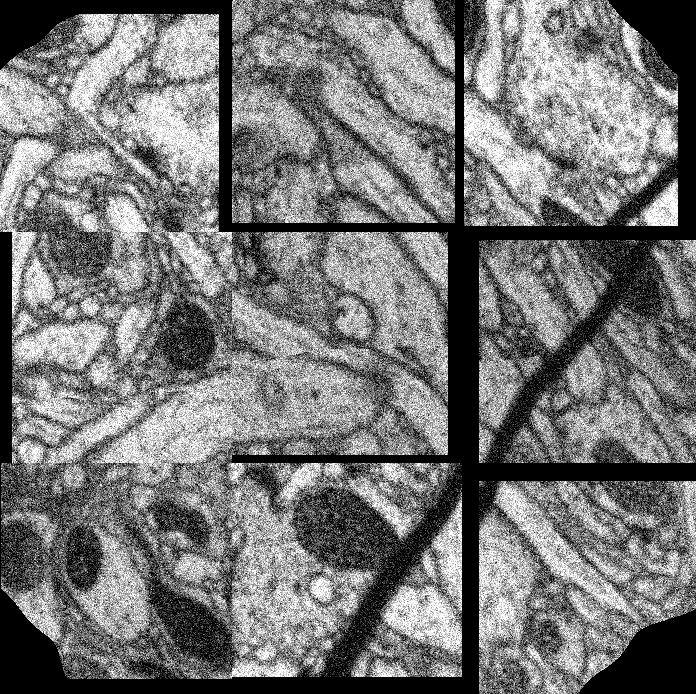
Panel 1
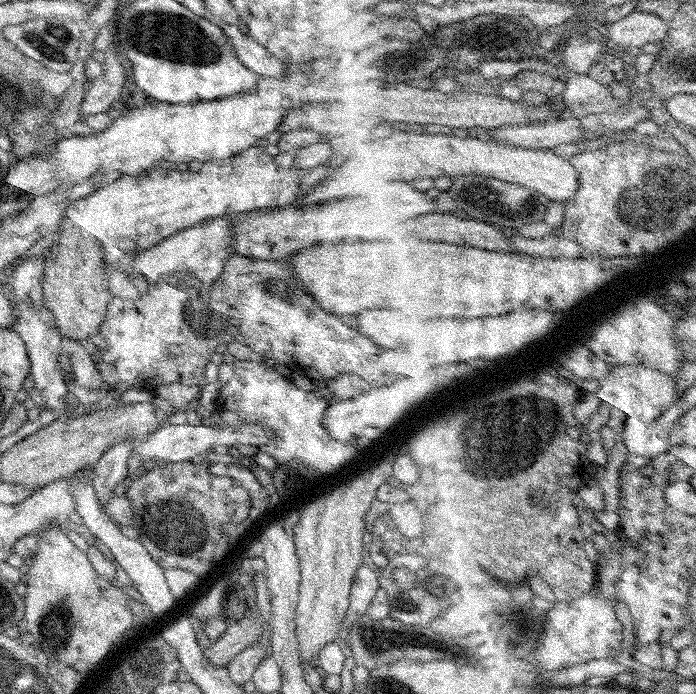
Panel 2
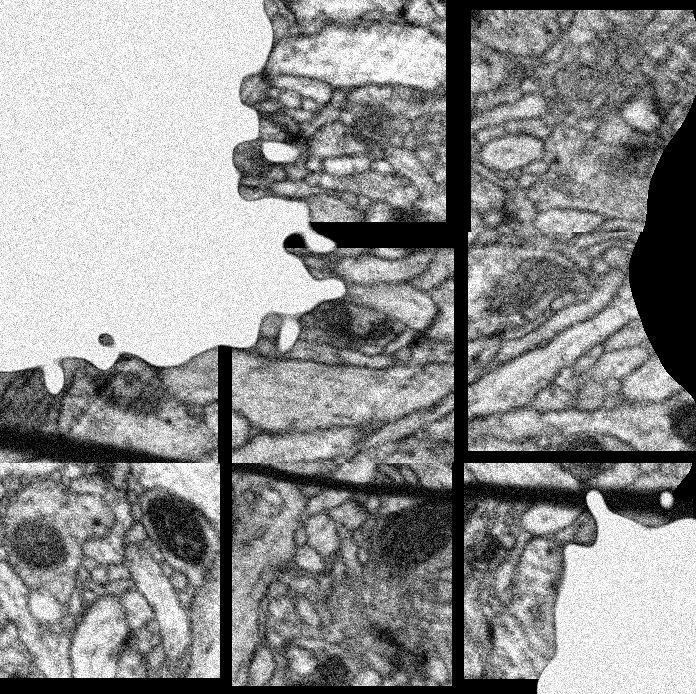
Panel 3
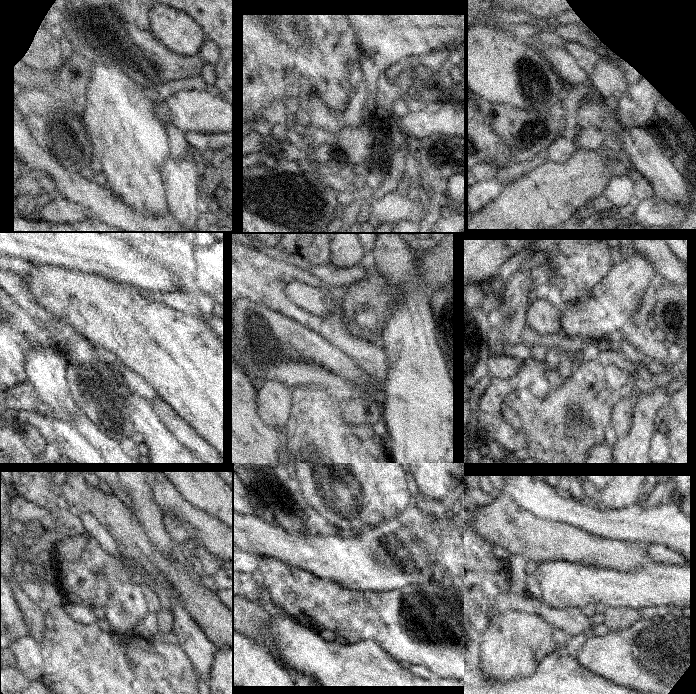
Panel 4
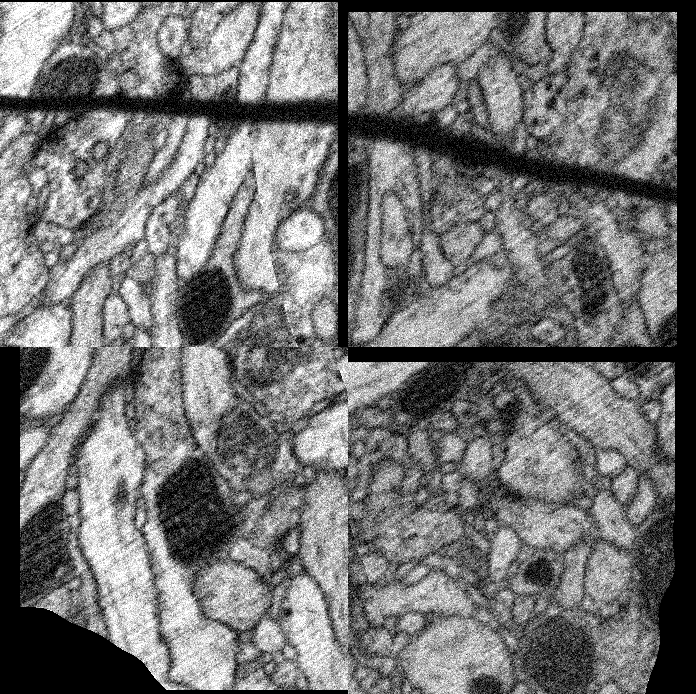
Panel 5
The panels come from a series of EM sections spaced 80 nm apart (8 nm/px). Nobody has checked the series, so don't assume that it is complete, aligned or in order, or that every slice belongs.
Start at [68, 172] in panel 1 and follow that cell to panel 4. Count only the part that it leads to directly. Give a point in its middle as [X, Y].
[631, 458]

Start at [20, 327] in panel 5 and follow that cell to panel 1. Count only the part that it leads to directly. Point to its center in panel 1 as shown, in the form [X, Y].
[445, 8]

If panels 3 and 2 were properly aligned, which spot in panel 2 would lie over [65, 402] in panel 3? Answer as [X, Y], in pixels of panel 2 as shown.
[221, 294]

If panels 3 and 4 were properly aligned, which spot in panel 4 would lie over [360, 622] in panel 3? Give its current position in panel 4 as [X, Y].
[394, 175]

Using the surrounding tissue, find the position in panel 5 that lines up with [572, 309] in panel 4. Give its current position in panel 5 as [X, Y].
[497, 480]

